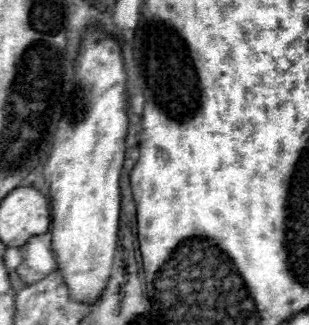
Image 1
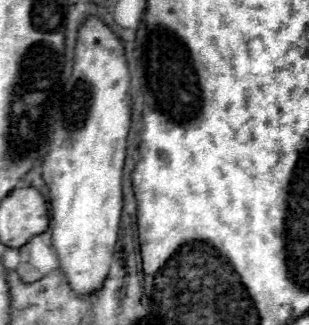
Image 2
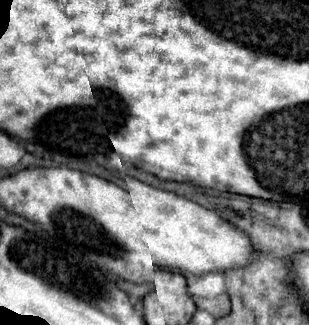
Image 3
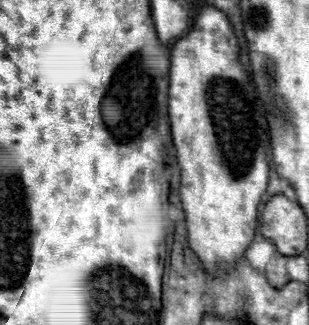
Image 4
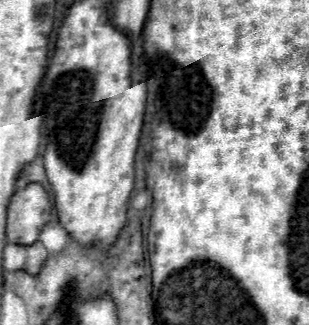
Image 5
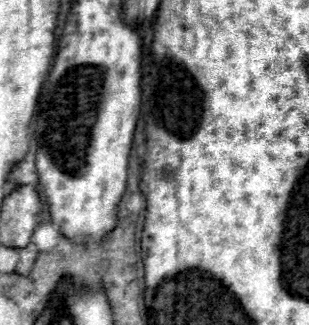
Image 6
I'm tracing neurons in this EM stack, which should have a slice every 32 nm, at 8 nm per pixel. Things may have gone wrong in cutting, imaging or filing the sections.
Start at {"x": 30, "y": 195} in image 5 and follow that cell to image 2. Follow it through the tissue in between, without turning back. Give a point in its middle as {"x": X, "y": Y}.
{"x": 24, "y": 213}

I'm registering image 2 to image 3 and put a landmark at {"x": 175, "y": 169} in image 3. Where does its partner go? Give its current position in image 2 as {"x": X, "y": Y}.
{"x": 146, "y": 189}

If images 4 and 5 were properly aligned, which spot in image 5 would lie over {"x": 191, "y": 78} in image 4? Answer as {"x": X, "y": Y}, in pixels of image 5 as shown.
{"x": 106, "y": 73}

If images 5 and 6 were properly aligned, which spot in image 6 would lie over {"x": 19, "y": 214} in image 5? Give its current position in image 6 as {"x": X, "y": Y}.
{"x": 11, "y": 217}

